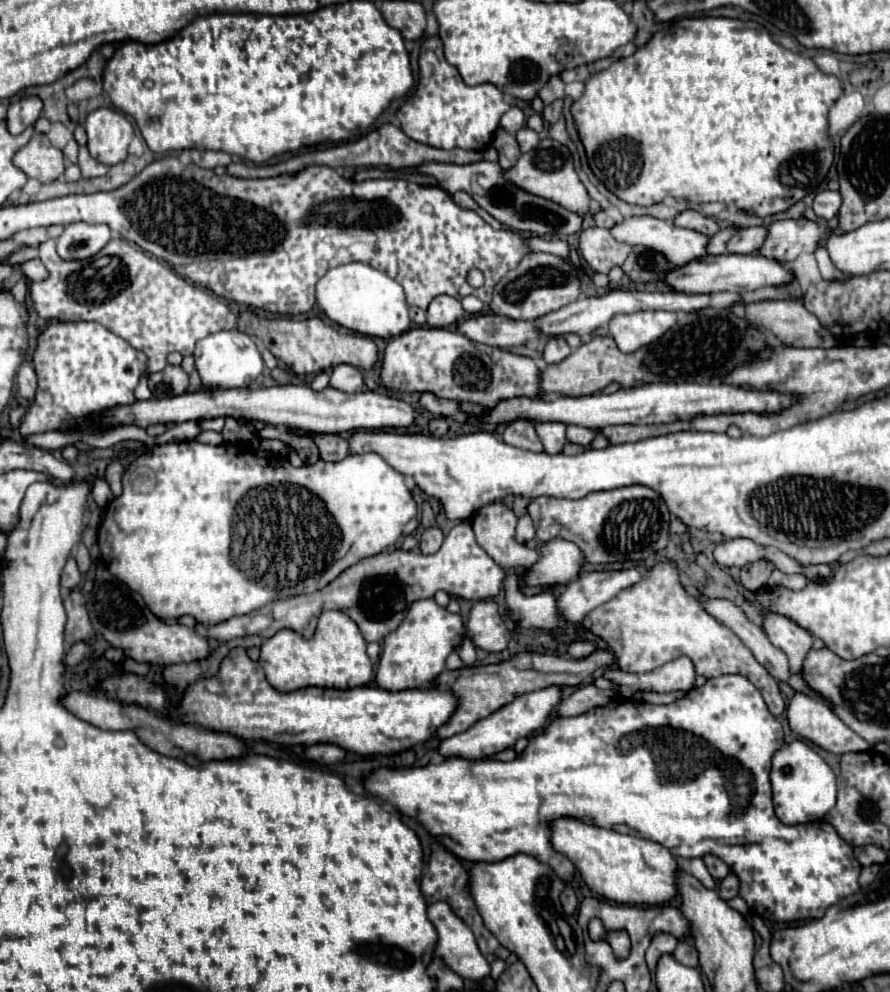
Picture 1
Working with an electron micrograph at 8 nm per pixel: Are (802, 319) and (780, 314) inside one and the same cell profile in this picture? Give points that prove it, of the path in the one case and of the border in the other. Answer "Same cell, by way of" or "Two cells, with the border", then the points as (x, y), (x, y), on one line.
Same cell, by way of (791, 314)

